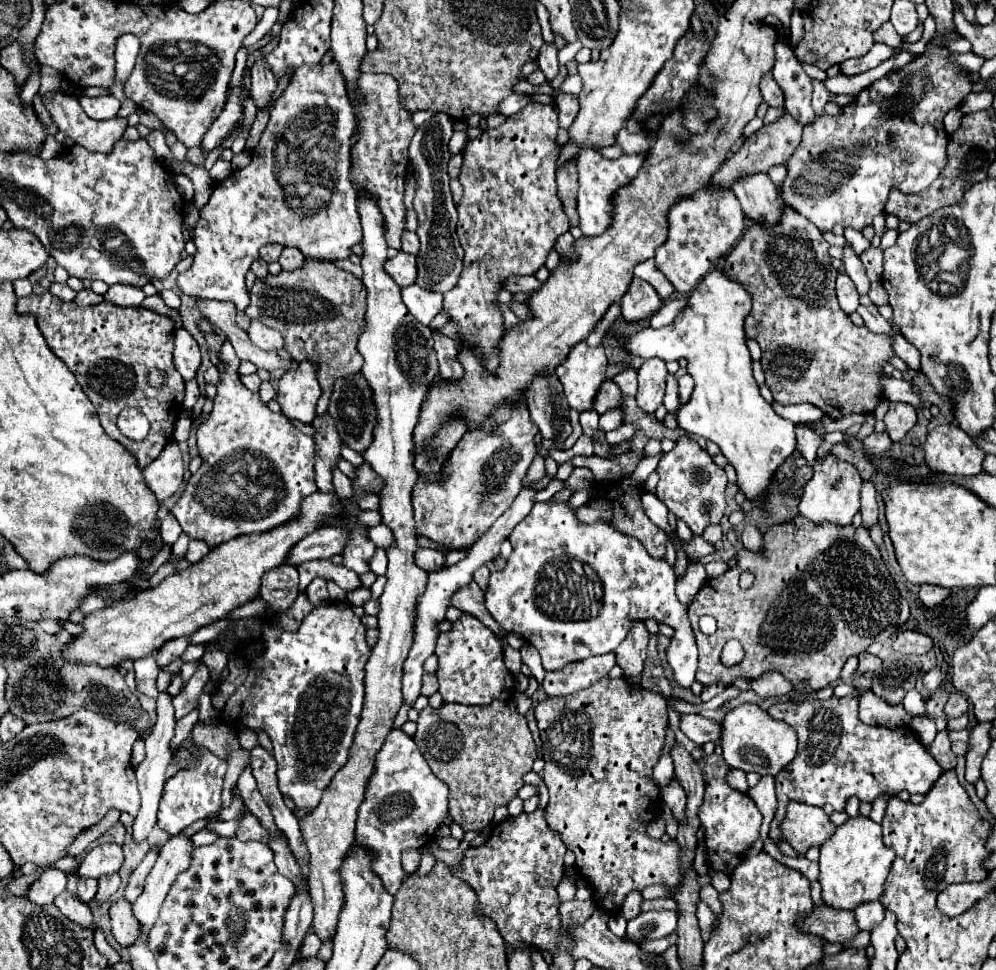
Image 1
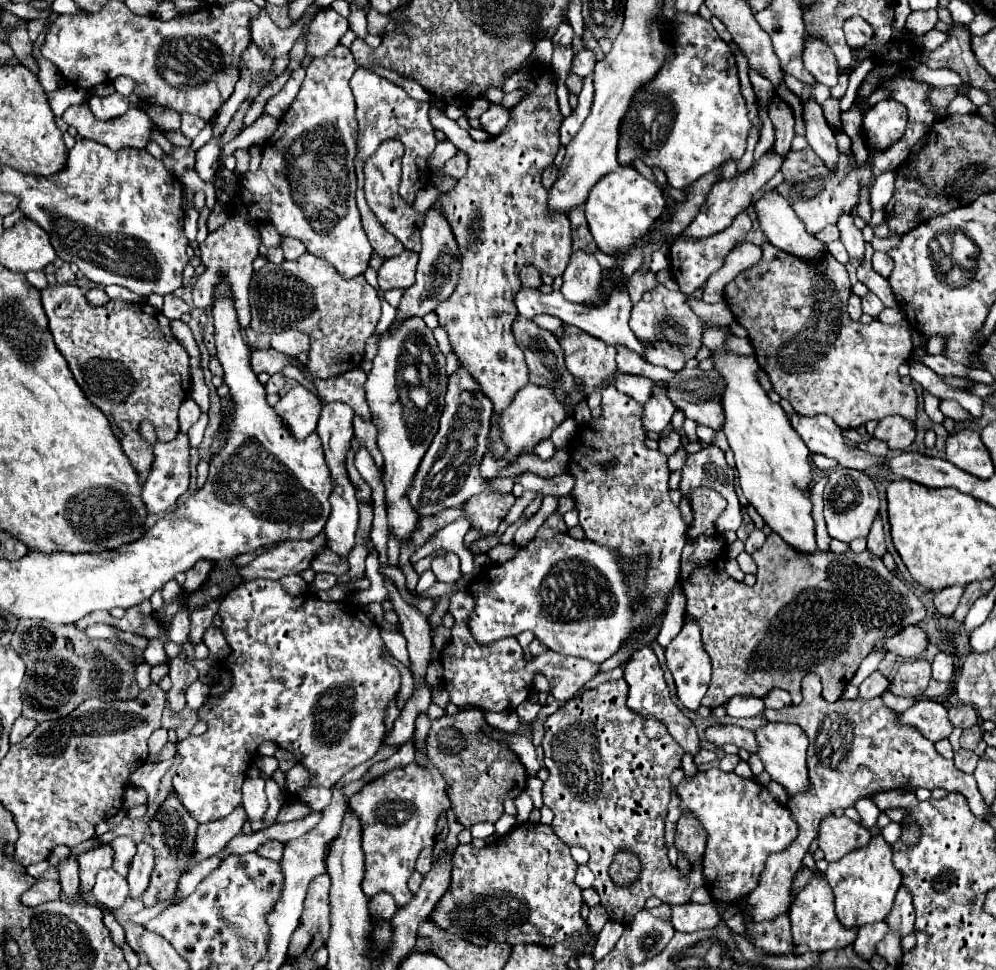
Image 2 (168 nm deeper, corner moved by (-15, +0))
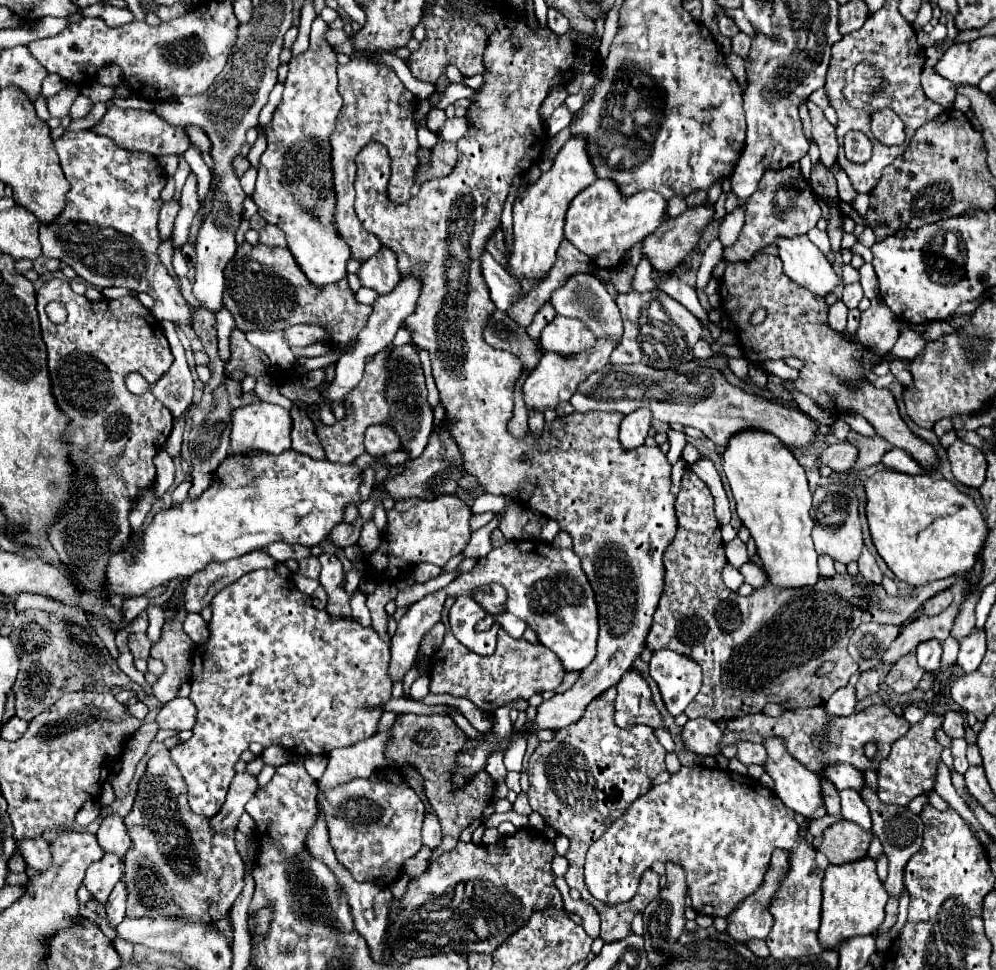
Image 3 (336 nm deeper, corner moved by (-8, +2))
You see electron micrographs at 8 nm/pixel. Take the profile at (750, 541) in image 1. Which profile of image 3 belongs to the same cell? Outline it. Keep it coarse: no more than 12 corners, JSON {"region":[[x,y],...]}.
{"region":[[739,536],[725,546],[729,564],[739,568],[749,560]]}

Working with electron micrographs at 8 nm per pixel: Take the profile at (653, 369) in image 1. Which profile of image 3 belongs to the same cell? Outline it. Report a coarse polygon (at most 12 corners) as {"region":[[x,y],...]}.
{"region":[[639,408],[621,422],[623,448],[641,446],[653,412]]}

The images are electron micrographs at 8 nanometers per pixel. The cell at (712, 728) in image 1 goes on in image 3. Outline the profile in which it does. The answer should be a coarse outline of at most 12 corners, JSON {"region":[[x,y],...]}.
{"region":[[739,740],[737,758],[745,766],[763,764],[763,744]]}

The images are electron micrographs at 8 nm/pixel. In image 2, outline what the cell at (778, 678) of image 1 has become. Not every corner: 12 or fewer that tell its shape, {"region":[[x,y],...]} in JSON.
{"region":[[772,690],[764,698],[766,708],[784,708],[790,704],[786,690]]}

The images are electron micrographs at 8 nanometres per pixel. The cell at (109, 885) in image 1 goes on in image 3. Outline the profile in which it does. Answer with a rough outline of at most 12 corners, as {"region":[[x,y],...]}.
{"region":[[103,818],[97,832],[105,852],[125,858],[131,840],[123,818]]}

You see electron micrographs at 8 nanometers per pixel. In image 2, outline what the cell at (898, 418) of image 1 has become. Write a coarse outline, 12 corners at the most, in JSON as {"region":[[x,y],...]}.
{"region":[[888,416],[878,422],[872,438],[888,444],[888,450],[906,450],[916,428]]}

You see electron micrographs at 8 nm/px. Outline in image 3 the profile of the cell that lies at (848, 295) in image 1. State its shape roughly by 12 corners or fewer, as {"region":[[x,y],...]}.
{"region":[[841,300],[829,308],[829,326],[843,332],[849,308]]}

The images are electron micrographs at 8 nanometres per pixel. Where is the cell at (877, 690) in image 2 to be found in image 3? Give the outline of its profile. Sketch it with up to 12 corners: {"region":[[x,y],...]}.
{"region":[[855,686],[839,688],[827,702],[829,714],[849,716],[857,706]]}

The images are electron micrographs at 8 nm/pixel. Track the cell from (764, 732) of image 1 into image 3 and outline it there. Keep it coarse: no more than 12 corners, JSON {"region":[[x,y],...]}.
{"region":[[763,738],[765,772],[781,802],[805,818],[825,816],[819,778],[785,740]]}

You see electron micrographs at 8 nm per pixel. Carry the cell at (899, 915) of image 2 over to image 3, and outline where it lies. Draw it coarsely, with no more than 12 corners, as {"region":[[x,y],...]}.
{"region":[[865,786],[873,834],[889,858],[885,890],[903,894],[903,868],[921,848],[923,822]]}

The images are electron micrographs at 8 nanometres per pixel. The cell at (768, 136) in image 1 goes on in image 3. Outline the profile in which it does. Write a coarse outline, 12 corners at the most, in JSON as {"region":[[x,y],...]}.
{"region":[[709,202],[687,208],[643,240],[655,270],[671,272],[715,220]]}

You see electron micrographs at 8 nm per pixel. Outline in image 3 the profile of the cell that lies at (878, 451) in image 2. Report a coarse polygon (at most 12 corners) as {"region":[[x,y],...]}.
{"region":[[849,442],[829,446],[819,466],[845,472],[857,462],[857,448]]}

